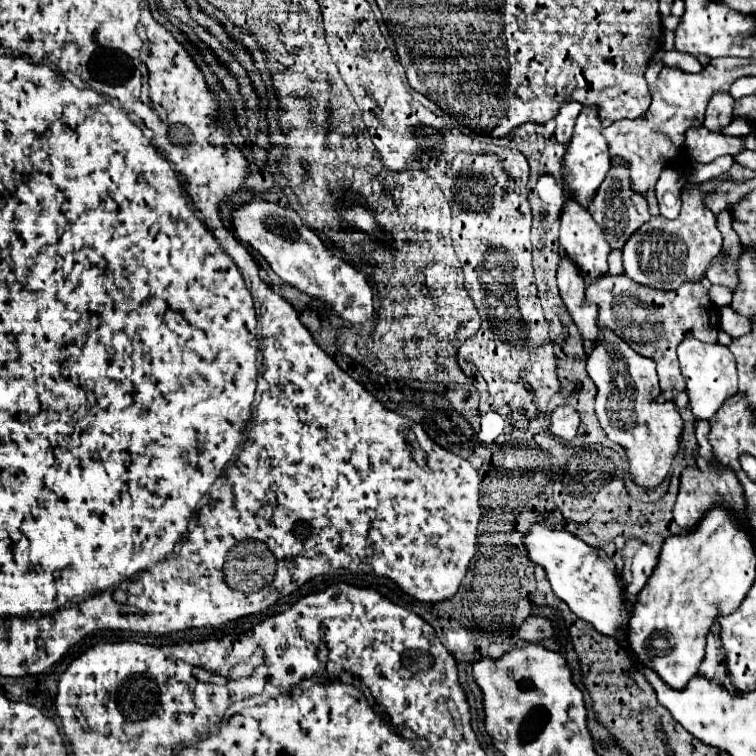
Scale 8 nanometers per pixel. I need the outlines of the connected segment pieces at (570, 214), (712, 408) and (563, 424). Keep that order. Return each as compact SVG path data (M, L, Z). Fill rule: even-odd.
M571 197L565 199L563 211L561 211L561 217L559 217L559 241L561 241L561 249L581 269L581 273L585 277L585 283L593 281L593 277L601 277L601 273L607 273L607 255L609 255L611 247L607 245L607 241L603 237L603 231L595 223L589 209L579 205Z
M685 339L681 341L677 355L681 363L681 373L687 379L689 405L693 409L693 415L697 419L711 419L717 413L717 409L725 403L725 399L733 397L739 389L733 353L721 343L703 343L697 339Z
M557 407L553 413L551 413L551 425L549 425L549 431L563 439L565 443L573 441L575 435L577 435L577 427L579 427L579 415L575 409L571 407Z

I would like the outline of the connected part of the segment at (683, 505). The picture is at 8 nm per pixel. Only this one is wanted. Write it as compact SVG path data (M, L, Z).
M713 457L703 469L697 465L689 465L683 469L681 479L679 479L679 495L675 501L675 521L681 529L693 529L693 525L697 525L697 521L703 517L705 509L709 509L709 505L729 505L729 509L737 509L737 513L741 513L741 509L745 509L745 501L741 501L741 485L737 481L737 475L731 467L727 467L725 463L721 463L717 457Z

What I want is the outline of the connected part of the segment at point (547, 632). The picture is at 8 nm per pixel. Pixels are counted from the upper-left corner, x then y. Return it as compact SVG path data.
M529 615L519 629L519 637L527 643L539 643L553 635L555 635L553 621L547 617L539 617L539 615Z

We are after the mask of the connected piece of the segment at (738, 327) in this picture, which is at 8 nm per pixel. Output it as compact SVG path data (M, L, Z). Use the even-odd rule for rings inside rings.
M721 307L719 309L719 327L725 329L735 339L735 337L749 333L751 321L741 321L741 317L737 317L737 313L733 313L733 309Z

